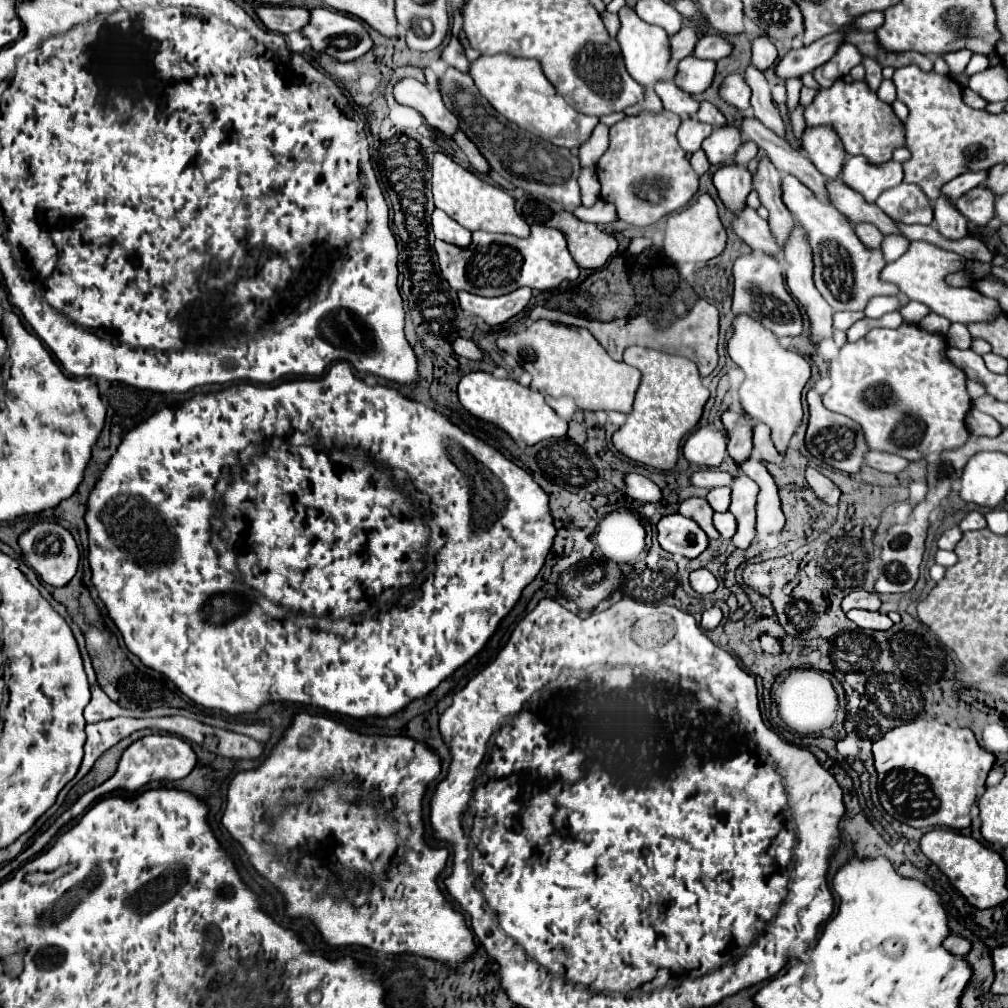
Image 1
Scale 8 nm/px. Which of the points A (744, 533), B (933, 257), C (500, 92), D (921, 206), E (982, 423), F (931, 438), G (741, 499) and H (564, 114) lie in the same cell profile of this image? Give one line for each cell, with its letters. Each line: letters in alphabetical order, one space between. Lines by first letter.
A G
B
C H
D
E
F

